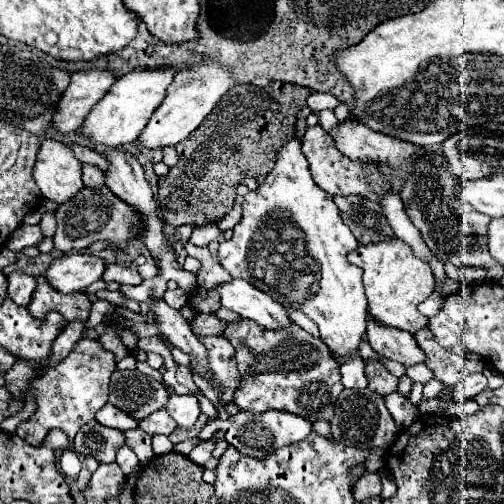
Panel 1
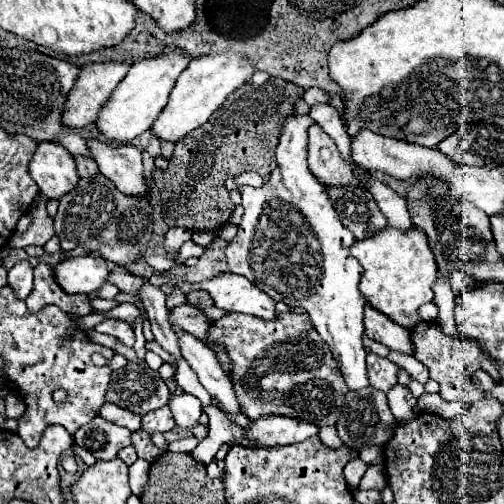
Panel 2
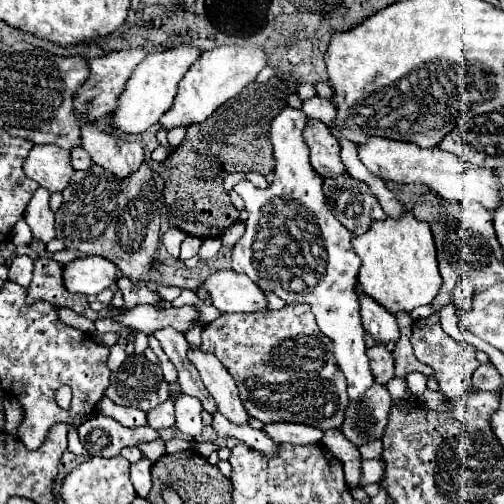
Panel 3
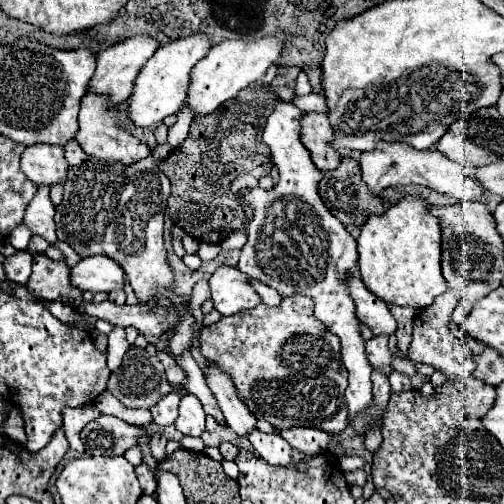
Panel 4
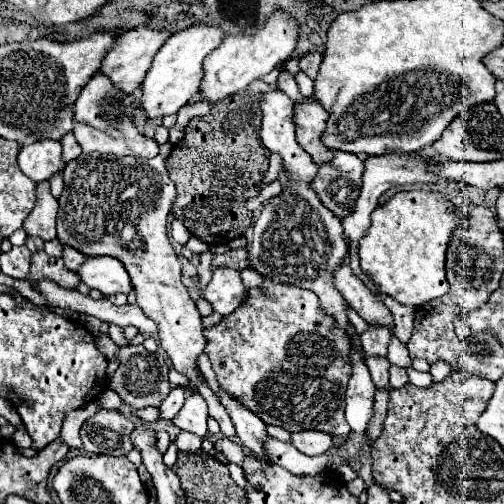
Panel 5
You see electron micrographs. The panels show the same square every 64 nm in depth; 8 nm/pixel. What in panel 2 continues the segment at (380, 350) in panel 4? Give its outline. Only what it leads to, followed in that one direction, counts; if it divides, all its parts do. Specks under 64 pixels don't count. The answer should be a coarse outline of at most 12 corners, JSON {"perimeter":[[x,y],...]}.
{"perimeter":[[370,352],[366,356],[372,388],[388,392],[398,384],[398,366]]}

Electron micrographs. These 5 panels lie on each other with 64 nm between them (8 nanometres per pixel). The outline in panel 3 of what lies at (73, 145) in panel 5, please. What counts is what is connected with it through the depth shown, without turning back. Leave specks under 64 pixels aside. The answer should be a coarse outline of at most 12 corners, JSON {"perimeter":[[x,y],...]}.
{"perimeter":[[74,148],[74,170],[90,170],[94,160],[84,148]]}

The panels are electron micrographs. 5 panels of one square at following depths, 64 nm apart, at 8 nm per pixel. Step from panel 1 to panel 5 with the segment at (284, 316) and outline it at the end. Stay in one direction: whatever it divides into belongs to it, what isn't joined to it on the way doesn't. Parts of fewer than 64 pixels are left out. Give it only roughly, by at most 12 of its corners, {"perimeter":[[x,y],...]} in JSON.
{"perimeter":[[216,268],[202,292],[228,316],[248,298],[238,270]]}

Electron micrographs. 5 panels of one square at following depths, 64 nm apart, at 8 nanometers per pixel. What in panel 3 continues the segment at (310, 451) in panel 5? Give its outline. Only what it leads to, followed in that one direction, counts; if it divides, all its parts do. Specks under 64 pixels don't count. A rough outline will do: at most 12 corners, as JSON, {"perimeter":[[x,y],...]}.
{"perimeter":[[270,422],[264,432],[276,444],[320,444],[320,428]]}

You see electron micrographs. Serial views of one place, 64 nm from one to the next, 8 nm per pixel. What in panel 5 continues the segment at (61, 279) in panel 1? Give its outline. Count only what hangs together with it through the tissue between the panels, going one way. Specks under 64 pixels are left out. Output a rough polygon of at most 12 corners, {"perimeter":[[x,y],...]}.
{"perimeter":[[110,256],[88,258],[80,282],[104,296],[132,290],[126,268]]}

